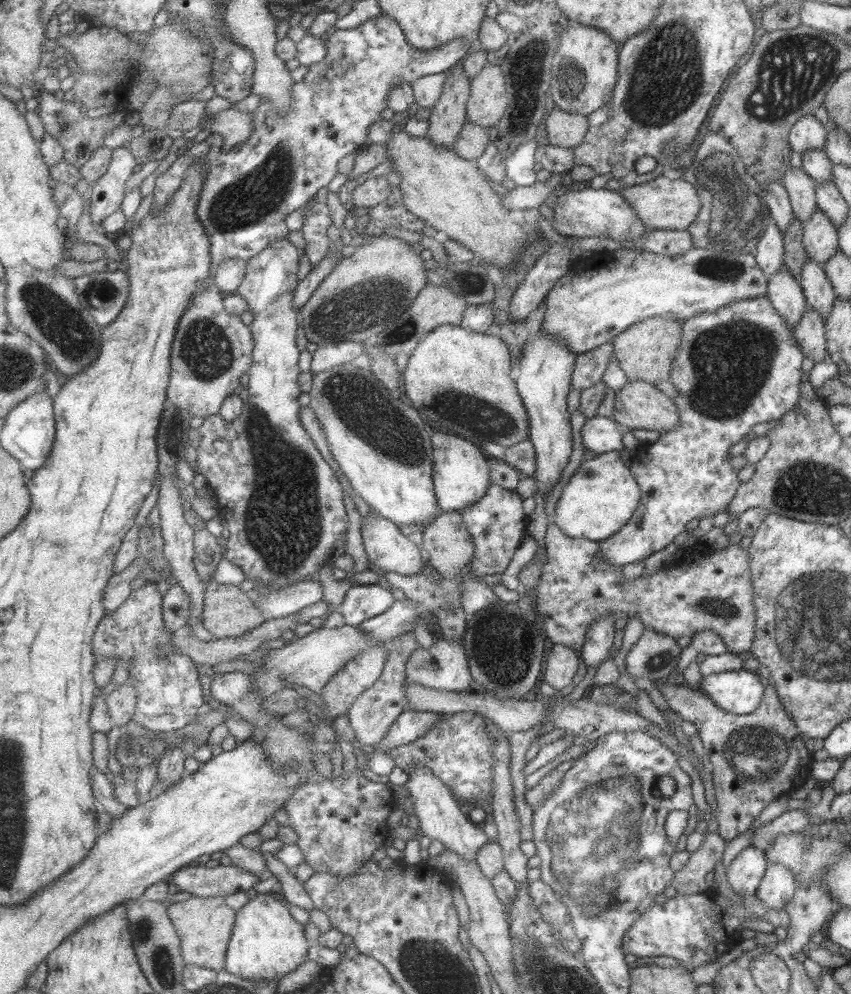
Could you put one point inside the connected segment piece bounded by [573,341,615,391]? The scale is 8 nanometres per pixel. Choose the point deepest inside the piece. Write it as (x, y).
(591, 365)

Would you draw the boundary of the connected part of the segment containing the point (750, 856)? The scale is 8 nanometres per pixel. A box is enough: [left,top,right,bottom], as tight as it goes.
[721,844,768,898]

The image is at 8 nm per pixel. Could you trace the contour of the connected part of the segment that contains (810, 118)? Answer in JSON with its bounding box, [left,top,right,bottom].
[789,113,829,156]

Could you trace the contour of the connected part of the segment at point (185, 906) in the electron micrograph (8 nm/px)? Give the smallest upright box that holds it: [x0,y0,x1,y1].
[169,896,238,972]

